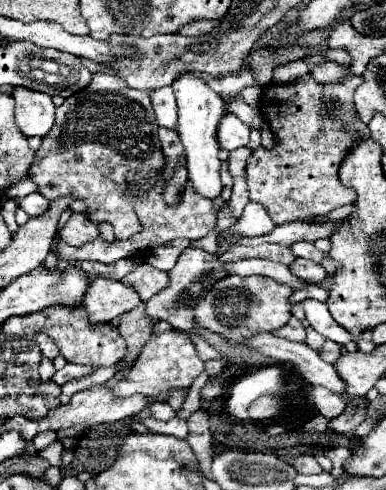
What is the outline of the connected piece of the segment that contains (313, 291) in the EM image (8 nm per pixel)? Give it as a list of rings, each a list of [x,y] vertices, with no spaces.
[[[308,285],[304,287],[304,289],[294,291],[290,297],[290,303],[293,305],[308,298],[316,299],[320,302],[326,302],[328,297],[329,292],[325,288],[318,285]]]

